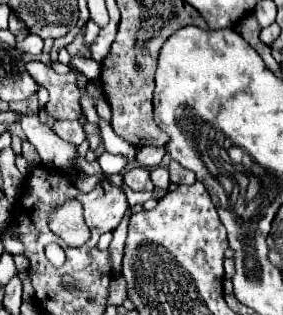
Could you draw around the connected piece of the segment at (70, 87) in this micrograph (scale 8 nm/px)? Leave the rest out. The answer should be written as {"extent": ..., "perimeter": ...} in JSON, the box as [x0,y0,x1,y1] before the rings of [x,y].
{"extent":[27,61,81,119],"perimeter":[[[31,61],[27,63],[29,75],[49,91],[49,101],[47,101],[47,113],[57,119],[79,119],[81,115],[81,105],[79,105],[79,87],[75,81],[75,73],[69,71],[67,75],[55,73],[49,65],[41,61]]]}

